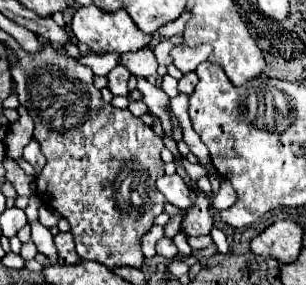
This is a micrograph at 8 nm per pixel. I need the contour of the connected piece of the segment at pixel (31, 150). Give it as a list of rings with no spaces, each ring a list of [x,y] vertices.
[[[35,137],[27,143],[27,147],[23,151],[23,159],[29,161],[37,171],[41,171],[41,167],[45,165],[45,155],[41,155],[41,145],[35,141]]]

